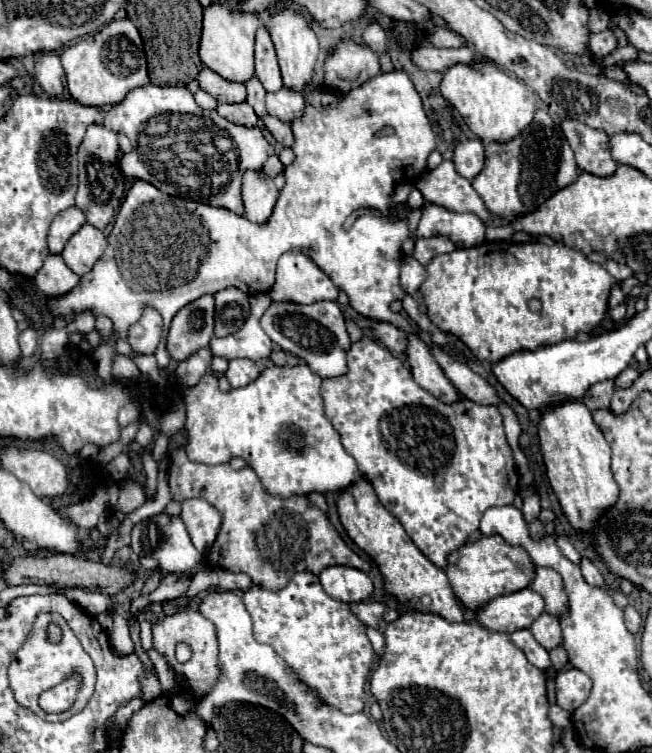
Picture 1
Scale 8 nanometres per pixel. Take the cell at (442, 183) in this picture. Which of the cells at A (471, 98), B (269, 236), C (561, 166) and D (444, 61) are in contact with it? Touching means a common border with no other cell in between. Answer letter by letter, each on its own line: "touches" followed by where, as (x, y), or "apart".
A: apart
B: touches (419, 176)
C: touches (481, 198)
D: apart

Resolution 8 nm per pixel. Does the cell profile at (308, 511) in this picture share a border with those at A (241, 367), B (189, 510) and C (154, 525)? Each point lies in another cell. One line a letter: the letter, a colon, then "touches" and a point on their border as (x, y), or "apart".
A: apart
B: touches (214, 508)
C: touches (204, 560)

